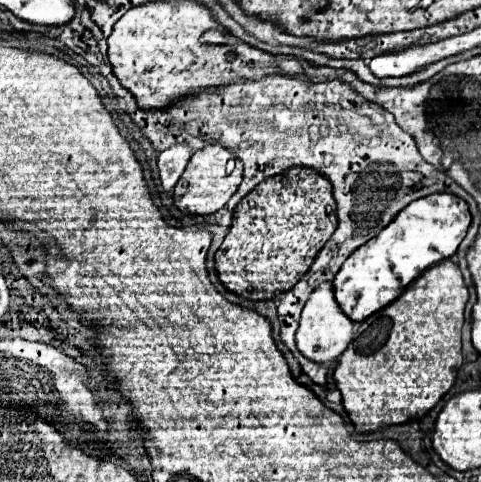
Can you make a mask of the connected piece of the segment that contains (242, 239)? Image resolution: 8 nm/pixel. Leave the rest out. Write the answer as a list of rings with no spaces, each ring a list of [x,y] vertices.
[[[306,166],[290,168],[286,172],[290,178],[288,186],[282,186],[276,178],[262,180],[242,202],[234,208],[232,226],[216,252],[216,270],[220,280],[230,292],[236,292],[248,300],[270,300],[280,292],[290,290],[310,268],[316,254],[324,248],[328,238],[336,230],[336,202],[332,196],[332,186],[328,178],[320,178],[316,170],[306,170]]]

